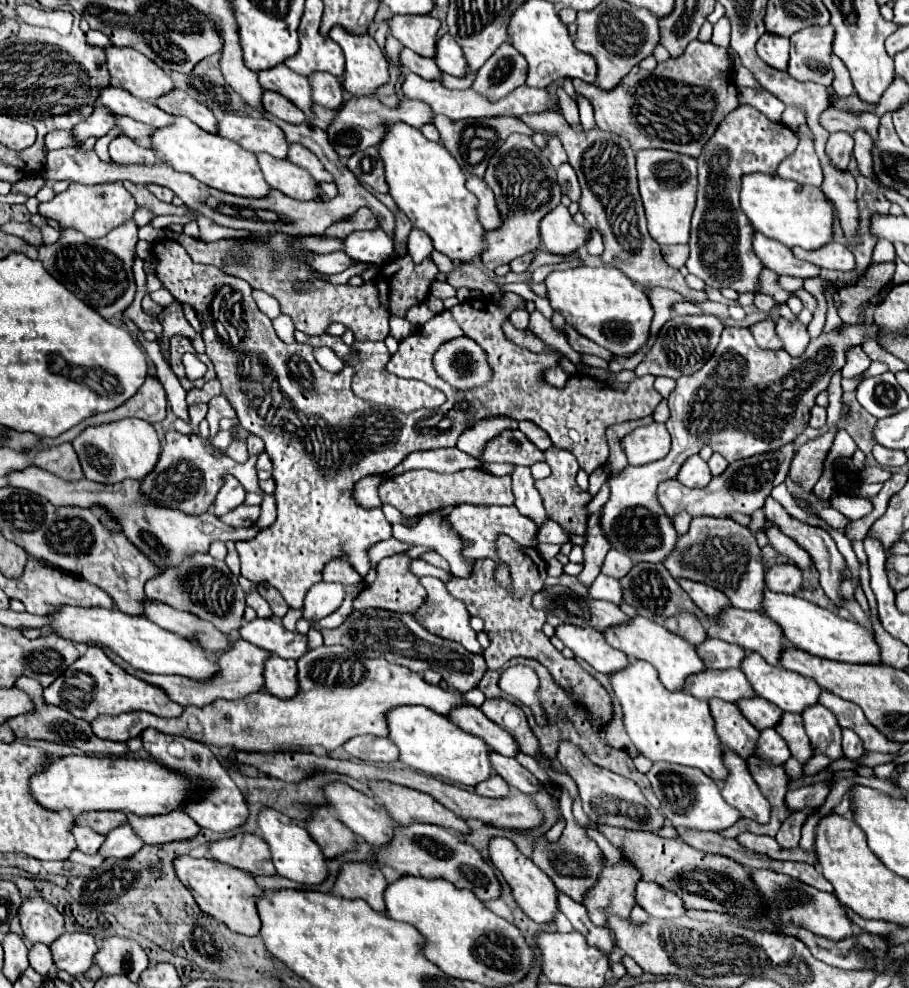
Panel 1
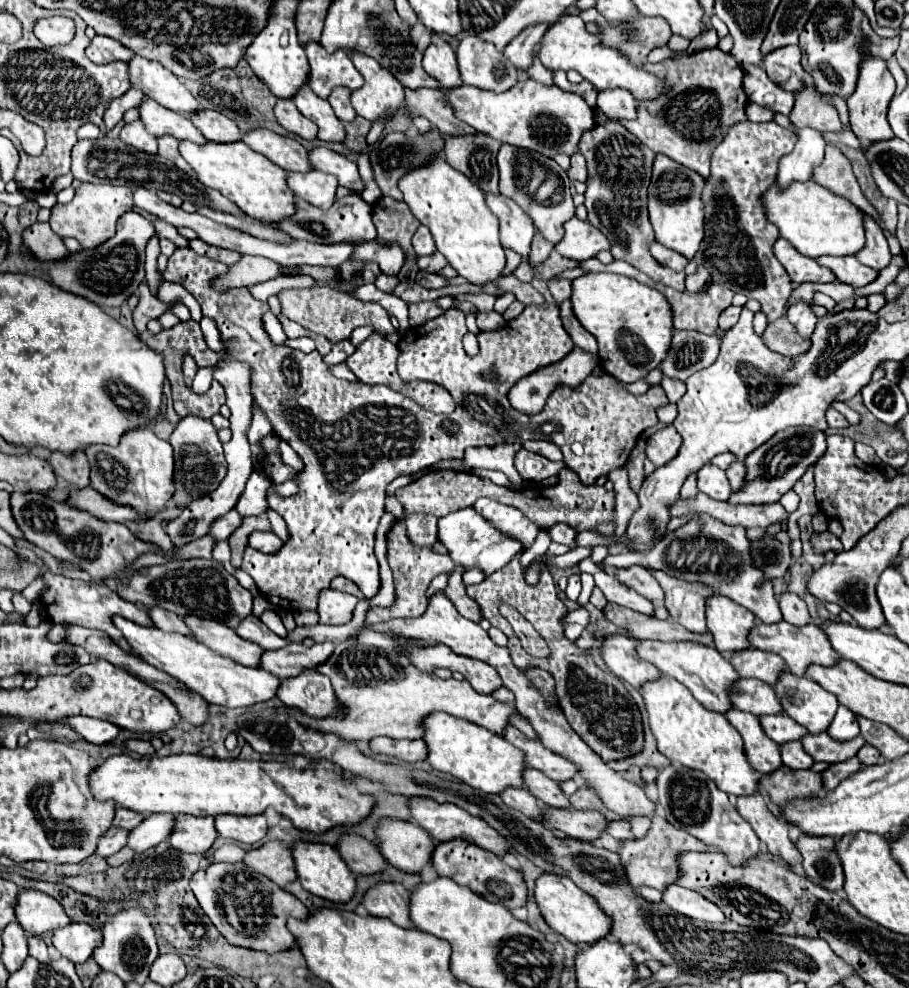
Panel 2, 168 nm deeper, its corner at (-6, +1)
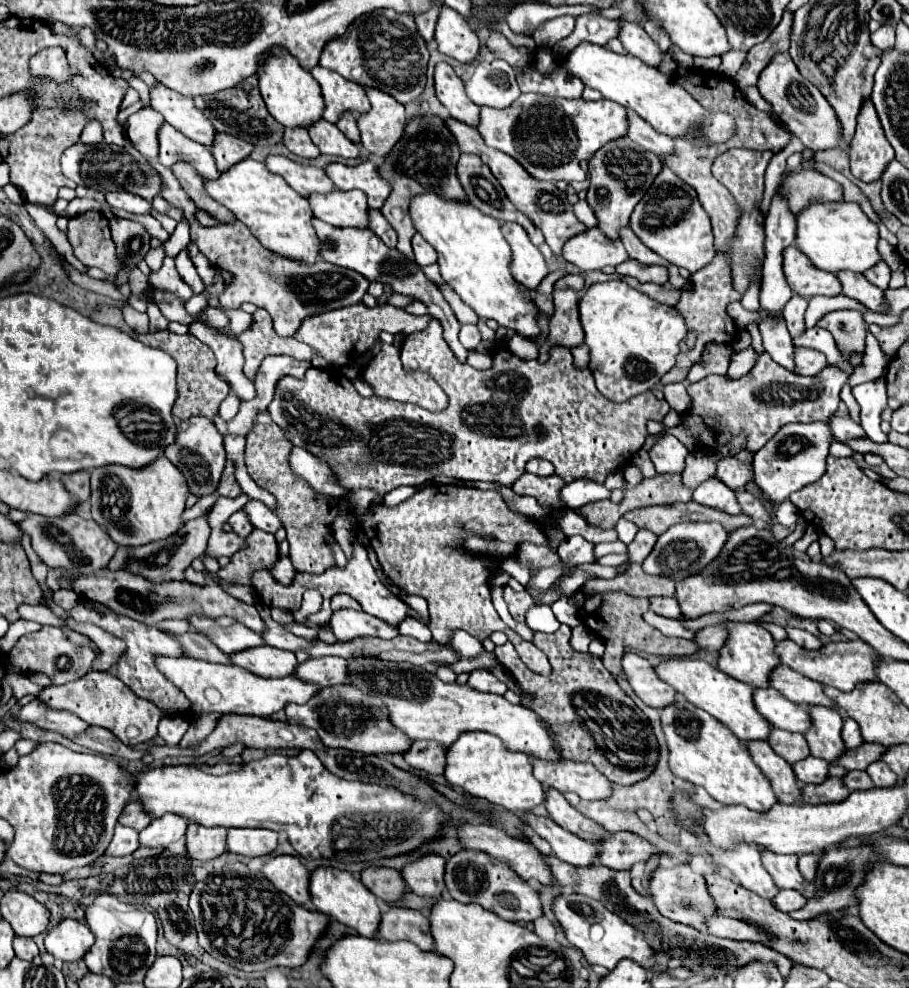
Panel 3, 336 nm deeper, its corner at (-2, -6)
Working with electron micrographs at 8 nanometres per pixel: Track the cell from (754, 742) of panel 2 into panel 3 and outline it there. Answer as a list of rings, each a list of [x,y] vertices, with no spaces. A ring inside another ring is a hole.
[[[748,741],[746,747],[748,747],[754,763],[760,767],[760,771],[772,783],[772,789],[774,789],[778,801],[792,803],[792,801],[802,799],[798,781],[790,769],[790,765],[786,765],[786,761],[782,757],[778,757],[766,741]]]

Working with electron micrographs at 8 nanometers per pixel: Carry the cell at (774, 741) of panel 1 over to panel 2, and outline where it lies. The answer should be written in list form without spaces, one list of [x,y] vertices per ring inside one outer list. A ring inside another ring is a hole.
[[[800,742],[782,744],[782,762],[792,770],[812,768],[812,764],[814,764],[814,760],[804,752],[804,746]]]

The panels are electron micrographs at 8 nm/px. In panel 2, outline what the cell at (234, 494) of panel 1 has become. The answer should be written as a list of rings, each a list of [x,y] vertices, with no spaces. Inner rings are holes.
[[[262,470],[252,472],[250,480],[246,482],[246,490],[236,504],[238,514],[242,514],[242,516],[264,514],[268,510],[268,500],[266,500],[268,486],[270,486],[270,480],[264,476]]]

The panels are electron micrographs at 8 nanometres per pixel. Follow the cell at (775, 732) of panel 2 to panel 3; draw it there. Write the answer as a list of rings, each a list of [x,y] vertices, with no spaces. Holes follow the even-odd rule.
[[[772,729],[768,735],[768,743],[788,763],[800,761],[802,757],[810,755],[806,739],[802,733],[786,733],[782,729]]]

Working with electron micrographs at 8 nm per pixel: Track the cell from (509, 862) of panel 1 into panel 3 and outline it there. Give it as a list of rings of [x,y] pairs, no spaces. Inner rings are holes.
[[[562,893],[554,897],[552,911],[562,925],[566,939],[584,953],[588,963],[598,963],[610,971],[620,959],[628,957],[642,967],[652,967],[654,963],[658,963],[660,971],[666,971],[670,957],[666,953],[658,953],[658,957],[654,957],[654,949],[648,945],[642,933],[638,933],[636,929],[630,929],[630,925],[626,925],[622,919],[616,917],[616,913],[610,913],[608,909],[604,909],[602,903],[578,893],[572,893],[572,895]]]

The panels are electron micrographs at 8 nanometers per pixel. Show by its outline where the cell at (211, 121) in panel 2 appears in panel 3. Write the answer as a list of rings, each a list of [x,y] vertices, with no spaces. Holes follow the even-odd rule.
[[[216,133],[214,141],[210,145],[210,151],[214,153],[216,167],[220,171],[226,171],[226,169],[230,169],[230,165],[234,165],[234,163],[242,161],[242,157],[250,155],[252,145],[242,141],[240,137],[234,137],[228,133]]]

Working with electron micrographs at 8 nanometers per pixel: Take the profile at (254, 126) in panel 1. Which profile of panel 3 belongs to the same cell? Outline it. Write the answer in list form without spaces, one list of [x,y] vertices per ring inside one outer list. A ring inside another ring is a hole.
[[[268,155],[264,163],[272,173],[282,175],[286,183],[302,197],[308,197],[310,193],[328,193],[334,189],[334,183],[326,177],[326,173],[314,165],[296,163],[284,155]]]

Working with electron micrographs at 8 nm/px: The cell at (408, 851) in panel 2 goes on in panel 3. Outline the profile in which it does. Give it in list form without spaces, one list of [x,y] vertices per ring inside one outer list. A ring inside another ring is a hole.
[[[424,853],[416,861],[402,867],[400,875],[416,895],[440,897],[444,889],[444,865],[446,861],[436,853]]]

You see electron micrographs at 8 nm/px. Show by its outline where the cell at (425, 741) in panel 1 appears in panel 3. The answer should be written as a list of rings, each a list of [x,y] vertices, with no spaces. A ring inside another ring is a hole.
[[[464,731],[460,737],[446,749],[446,767],[444,777],[450,785],[462,787],[464,793],[474,797],[484,797],[494,805],[500,805],[508,811],[522,813],[544,803],[544,787],[532,775],[532,763],[526,753],[508,751],[502,741],[490,733],[482,731]]]

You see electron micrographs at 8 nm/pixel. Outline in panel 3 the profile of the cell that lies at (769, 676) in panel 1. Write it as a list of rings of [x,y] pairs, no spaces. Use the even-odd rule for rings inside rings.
[[[810,705],[808,713],[812,717],[812,725],[804,733],[804,737],[810,745],[810,755],[826,759],[830,763],[834,761],[834,757],[846,751],[840,737],[842,717],[836,709],[822,707],[822,705]]]

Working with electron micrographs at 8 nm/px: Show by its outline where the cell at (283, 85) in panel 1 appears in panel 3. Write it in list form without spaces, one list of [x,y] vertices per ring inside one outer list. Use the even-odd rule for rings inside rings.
[[[318,119],[308,127],[308,133],[312,137],[312,143],[320,149],[320,153],[328,155],[340,155],[346,159],[358,157],[358,149],[352,141],[346,139],[346,135],[330,121]]]

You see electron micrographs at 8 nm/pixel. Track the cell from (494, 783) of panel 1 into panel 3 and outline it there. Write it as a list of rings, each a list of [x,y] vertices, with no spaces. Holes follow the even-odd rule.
[[[524,813],[524,823],[530,825],[542,839],[546,839],[552,849],[554,855],[560,857],[566,863],[572,863],[576,867],[584,867],[584,865],[598,865],[598,849],[580,839],[578,835],[562,829],[560,825],[556,825],[550,817],[540,817],[534,813]]]

